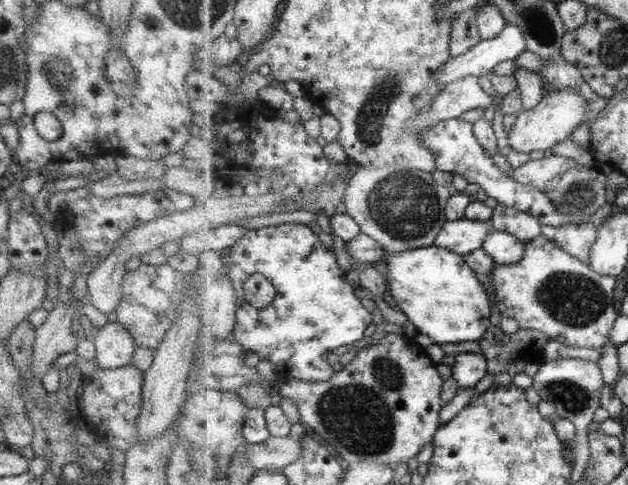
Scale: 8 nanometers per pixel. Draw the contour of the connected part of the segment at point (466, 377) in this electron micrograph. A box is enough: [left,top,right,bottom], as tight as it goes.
[452,352,489,390]

